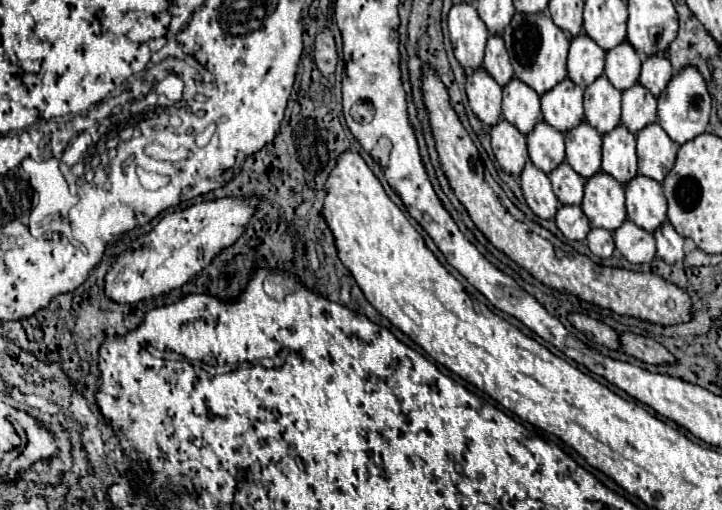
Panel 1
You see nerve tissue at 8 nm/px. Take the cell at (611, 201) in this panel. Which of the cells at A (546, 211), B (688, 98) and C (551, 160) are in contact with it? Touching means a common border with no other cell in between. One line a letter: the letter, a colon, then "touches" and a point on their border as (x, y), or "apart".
A: apart
B: apart
C: apart

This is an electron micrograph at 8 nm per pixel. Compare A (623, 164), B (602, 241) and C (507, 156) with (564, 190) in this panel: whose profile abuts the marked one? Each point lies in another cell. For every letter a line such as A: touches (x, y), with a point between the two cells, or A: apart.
A: apart
B: apart
C: apart

